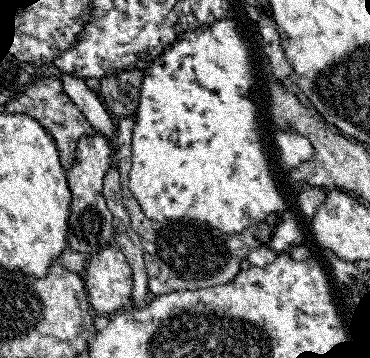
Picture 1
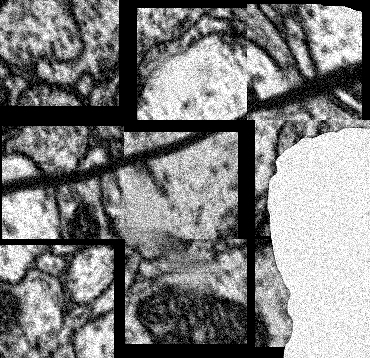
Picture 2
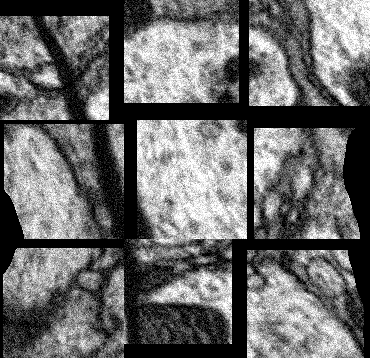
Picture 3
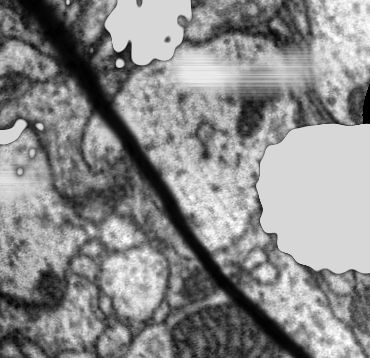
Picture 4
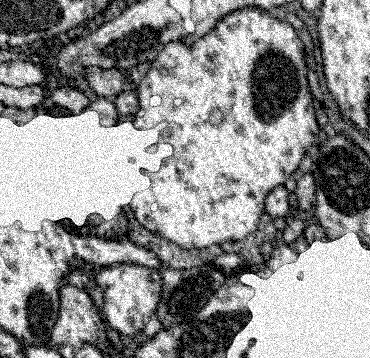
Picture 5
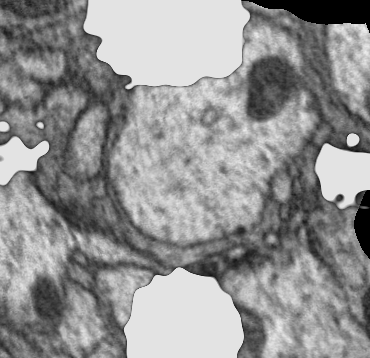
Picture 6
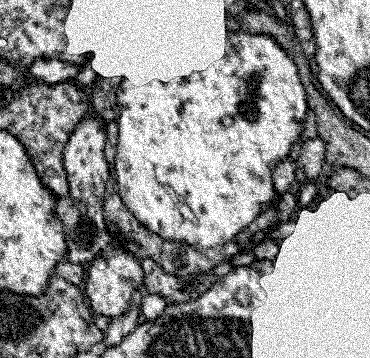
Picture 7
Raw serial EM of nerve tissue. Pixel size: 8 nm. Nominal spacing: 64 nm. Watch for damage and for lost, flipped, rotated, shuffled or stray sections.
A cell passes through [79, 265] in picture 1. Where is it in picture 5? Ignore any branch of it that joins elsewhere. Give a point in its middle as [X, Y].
[78, 279]

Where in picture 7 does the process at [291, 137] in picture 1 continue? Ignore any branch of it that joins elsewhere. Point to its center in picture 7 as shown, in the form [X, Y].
[311, 160]

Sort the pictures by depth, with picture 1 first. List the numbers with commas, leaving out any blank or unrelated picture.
1, 2, 7, 3, 4, 6, 5

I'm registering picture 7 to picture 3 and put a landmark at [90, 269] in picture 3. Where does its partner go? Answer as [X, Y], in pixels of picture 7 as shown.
[69, 262]

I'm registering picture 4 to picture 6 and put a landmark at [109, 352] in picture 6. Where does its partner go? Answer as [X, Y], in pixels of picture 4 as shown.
[108, 346]

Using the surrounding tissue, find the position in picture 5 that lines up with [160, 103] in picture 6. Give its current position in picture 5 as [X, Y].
[167, 101]

